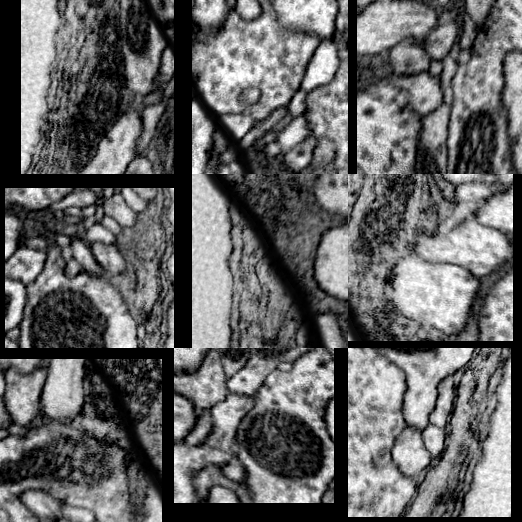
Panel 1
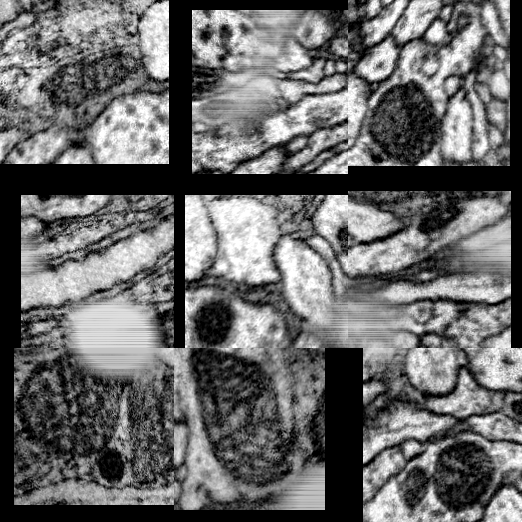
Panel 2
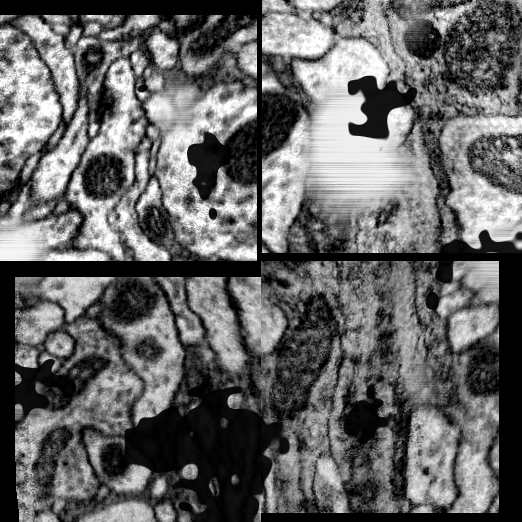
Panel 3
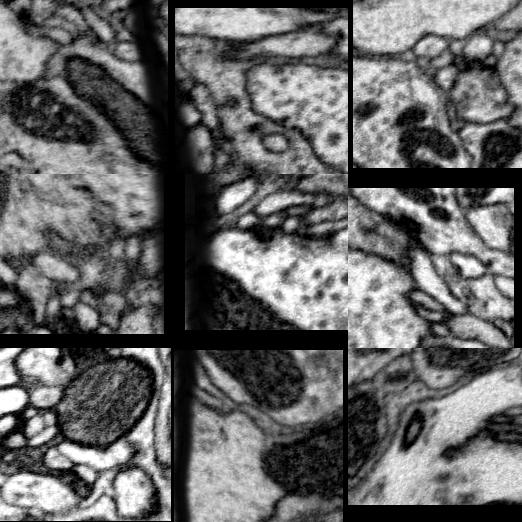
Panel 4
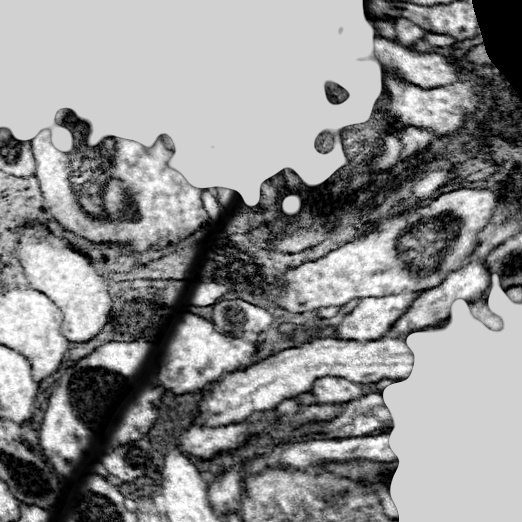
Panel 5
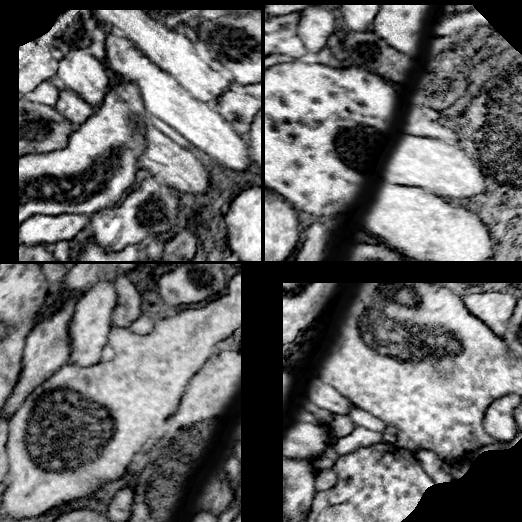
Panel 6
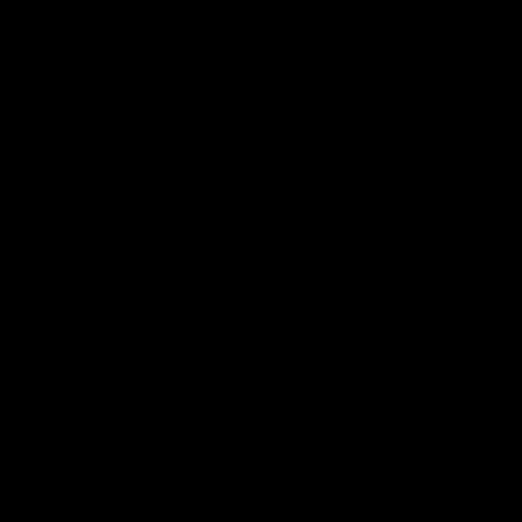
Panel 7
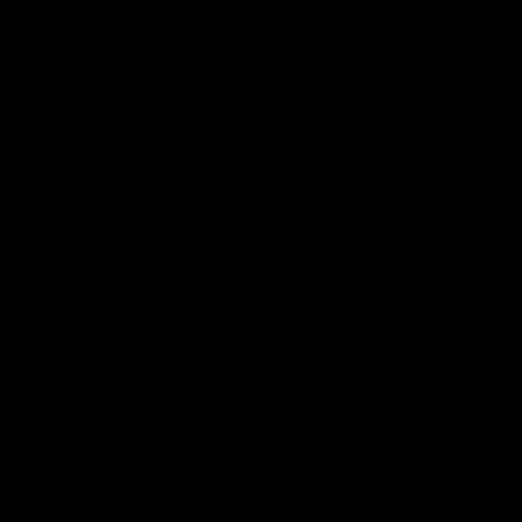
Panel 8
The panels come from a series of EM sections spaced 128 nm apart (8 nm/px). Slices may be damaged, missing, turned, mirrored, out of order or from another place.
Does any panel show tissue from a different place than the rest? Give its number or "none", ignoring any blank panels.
4

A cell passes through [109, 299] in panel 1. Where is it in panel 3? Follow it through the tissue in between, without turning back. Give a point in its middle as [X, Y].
[492, 377]

